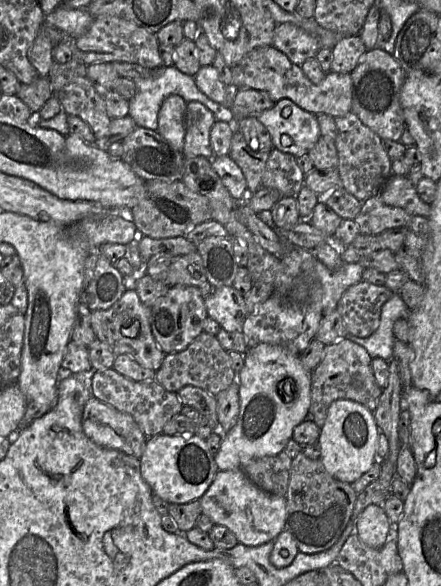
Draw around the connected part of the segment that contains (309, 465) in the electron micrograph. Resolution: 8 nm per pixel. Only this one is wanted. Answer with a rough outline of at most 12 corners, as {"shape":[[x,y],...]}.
{"shape":[[301,448],[285,530],[314,554],[339,540],[357,495]]}

